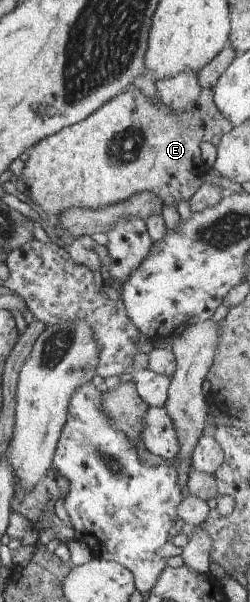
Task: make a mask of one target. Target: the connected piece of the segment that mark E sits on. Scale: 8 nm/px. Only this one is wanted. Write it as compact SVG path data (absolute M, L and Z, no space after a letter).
M131 87L92 112L88 118L39 140L33 146L20 177L26 184L28 202L30 199L46 214L56 216L73 207L98 210L112 206L144 190L154 192L162 198L164 205L178 208L180 202L189 202L194 196L207 169L201 158L200 142L209 141L216 146L232 129L232 124L216 108L211 88L202 89L198 102L190 104L188 110L174 112L163 106L161 101L154 102L150 96L144 96L140 89Z

